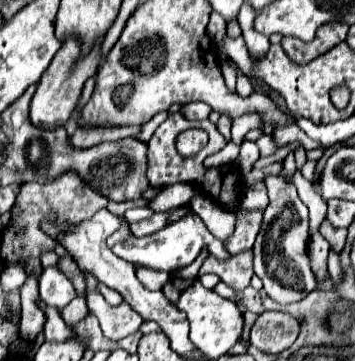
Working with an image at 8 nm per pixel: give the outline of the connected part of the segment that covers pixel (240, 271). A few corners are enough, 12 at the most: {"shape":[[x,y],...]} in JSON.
{"shape":[[252,249],[220,261],[208,255],[198,271],[218,275],[228,287],[250,285]]}

